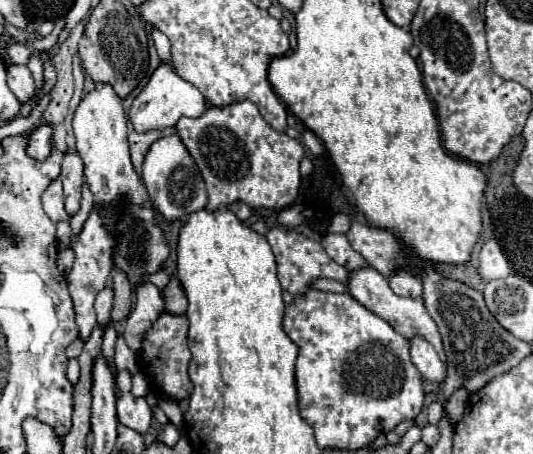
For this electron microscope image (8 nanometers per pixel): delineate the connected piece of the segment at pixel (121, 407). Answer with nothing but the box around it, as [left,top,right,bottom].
[115,372,153,434]

